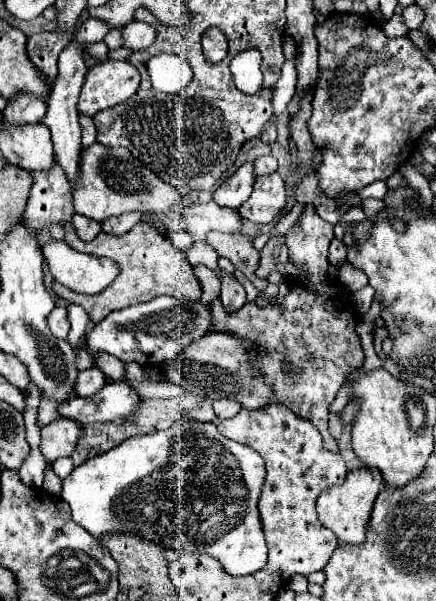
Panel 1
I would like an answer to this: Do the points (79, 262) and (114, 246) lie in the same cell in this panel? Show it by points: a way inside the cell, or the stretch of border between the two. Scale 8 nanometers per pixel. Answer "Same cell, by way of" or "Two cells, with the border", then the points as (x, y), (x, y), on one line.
Two cells, with the border (119, 275), (120, 265), (113, 261), (113, 259), (75, 251), (75, 249), (71, 249), (65, 243), (65, 240)

